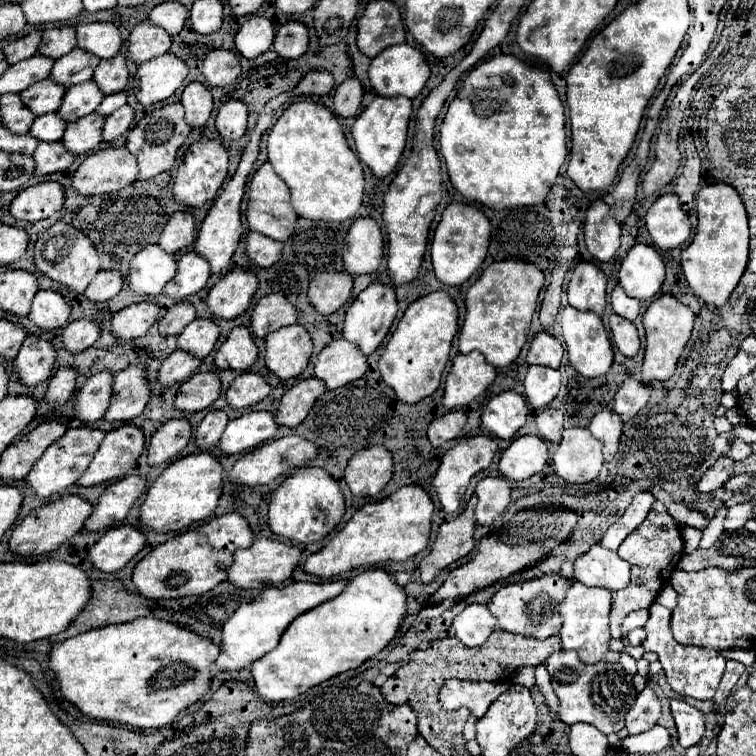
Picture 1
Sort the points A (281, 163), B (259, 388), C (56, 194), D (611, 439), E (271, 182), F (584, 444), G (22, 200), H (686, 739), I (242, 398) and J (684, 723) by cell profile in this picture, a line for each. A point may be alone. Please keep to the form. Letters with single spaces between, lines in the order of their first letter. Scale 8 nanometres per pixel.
A
B I
C G
D
E
F
H J

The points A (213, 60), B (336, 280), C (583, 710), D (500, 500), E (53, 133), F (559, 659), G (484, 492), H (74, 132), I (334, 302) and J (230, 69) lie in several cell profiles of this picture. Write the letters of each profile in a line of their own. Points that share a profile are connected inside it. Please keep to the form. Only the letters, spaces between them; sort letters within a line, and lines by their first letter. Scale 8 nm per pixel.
A J
B I
C F
D G
E
H

